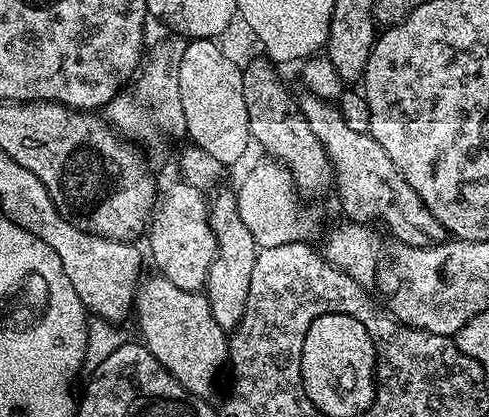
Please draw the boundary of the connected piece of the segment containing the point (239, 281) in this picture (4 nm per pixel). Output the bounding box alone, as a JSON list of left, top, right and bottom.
[205,189,259,331]

